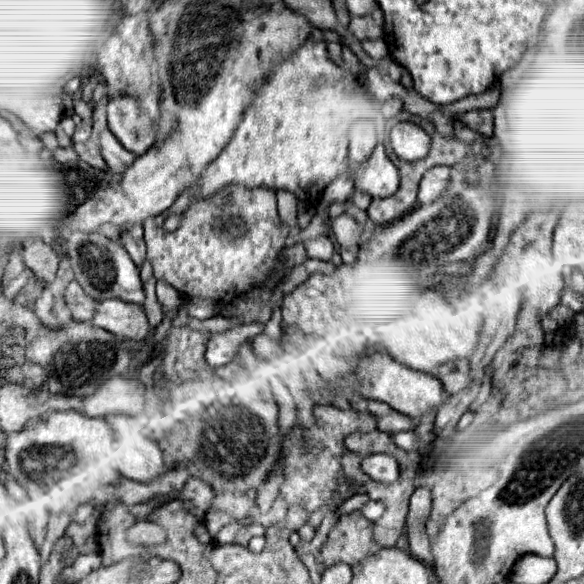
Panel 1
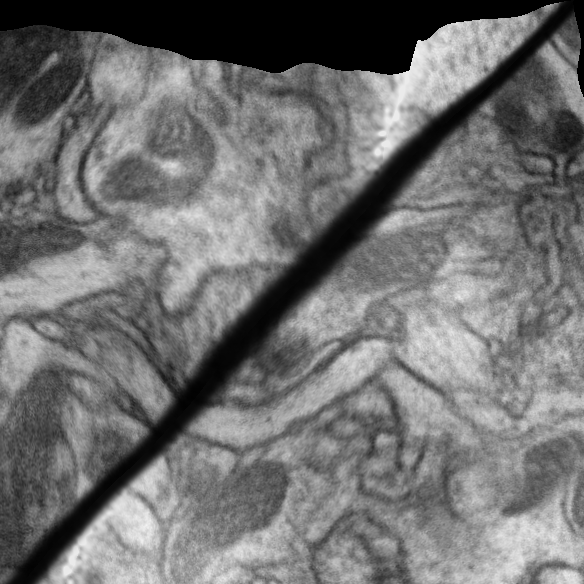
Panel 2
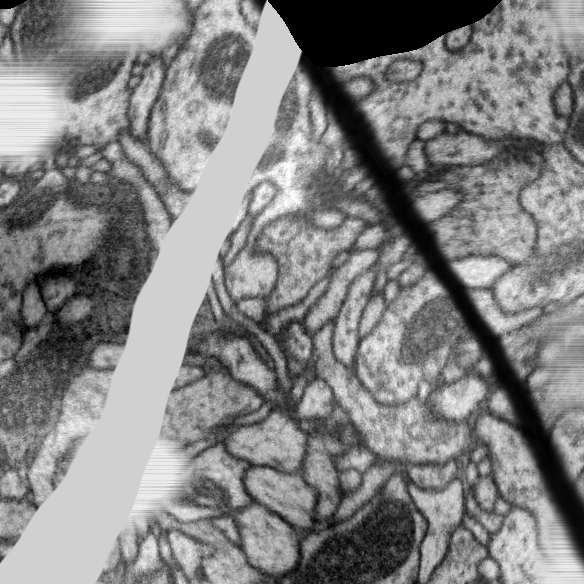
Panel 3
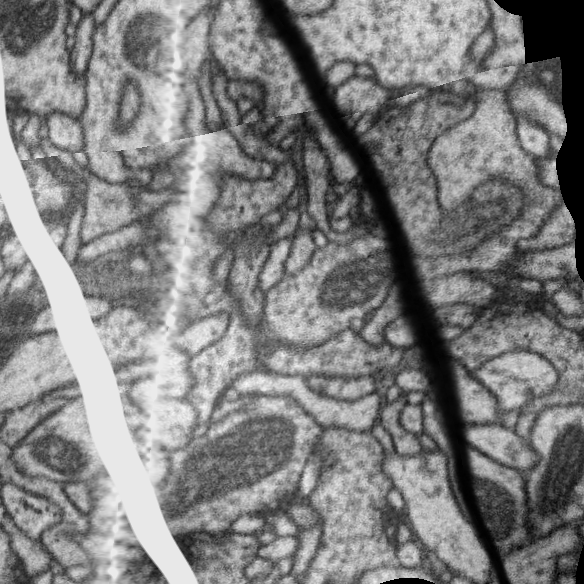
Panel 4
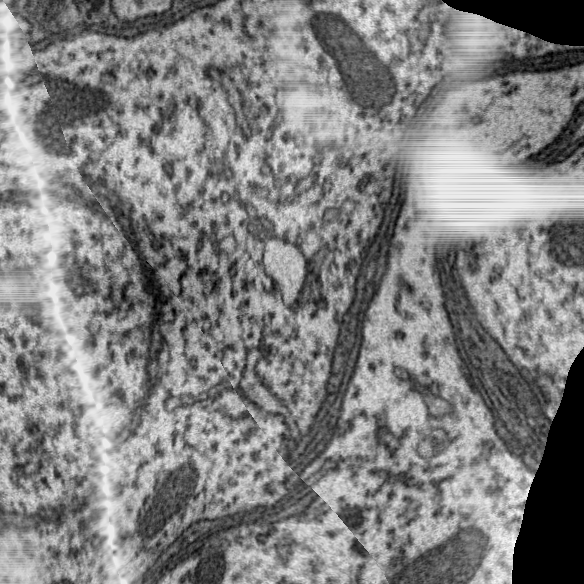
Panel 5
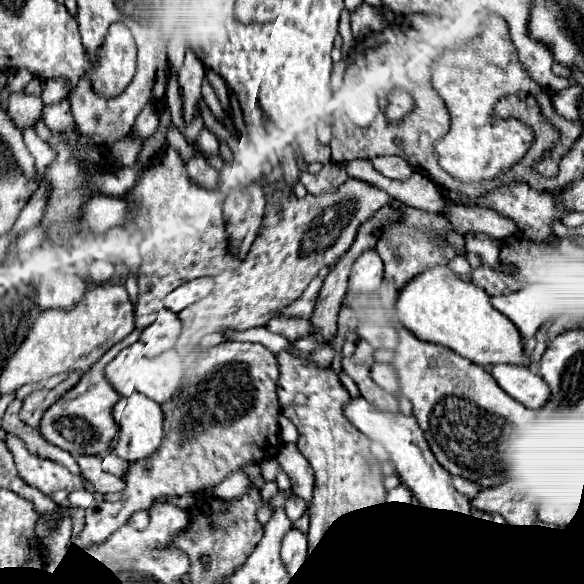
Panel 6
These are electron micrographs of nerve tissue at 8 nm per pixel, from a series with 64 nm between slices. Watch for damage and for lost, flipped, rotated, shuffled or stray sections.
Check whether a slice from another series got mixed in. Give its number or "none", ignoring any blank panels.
5

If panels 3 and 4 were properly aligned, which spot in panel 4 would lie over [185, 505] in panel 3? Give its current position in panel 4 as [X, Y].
[29, 465]

